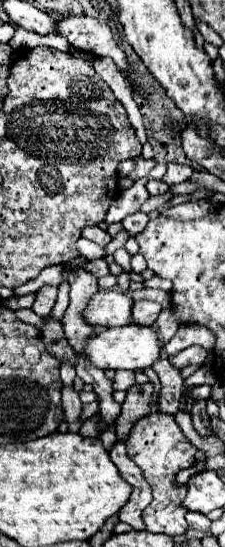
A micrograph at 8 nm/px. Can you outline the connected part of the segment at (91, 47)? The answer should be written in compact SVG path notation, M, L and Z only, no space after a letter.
M64 17L58 23L60 35L64 35L72 47L92 53L94 57L110 57L116 67L124 73L124 77L130 77L130 65L126 61L126 53L120 49L120 45L114 41L112 29L106 21L94 19L94 17Z

